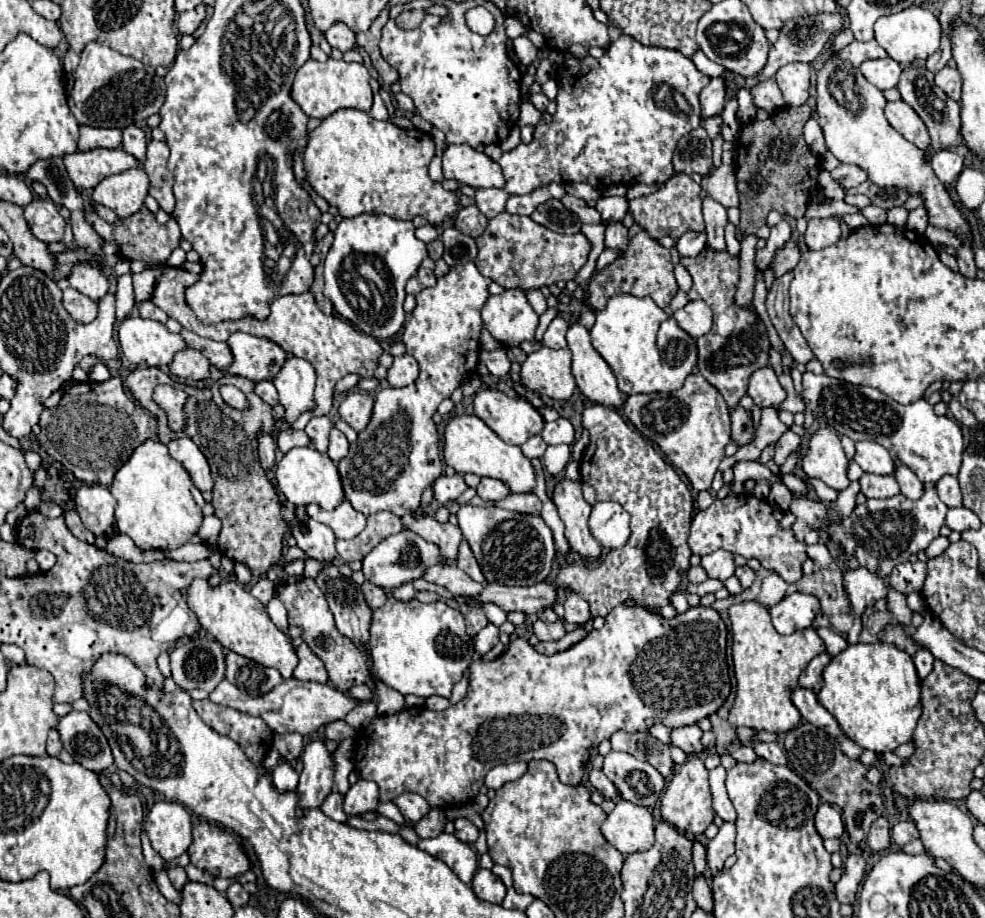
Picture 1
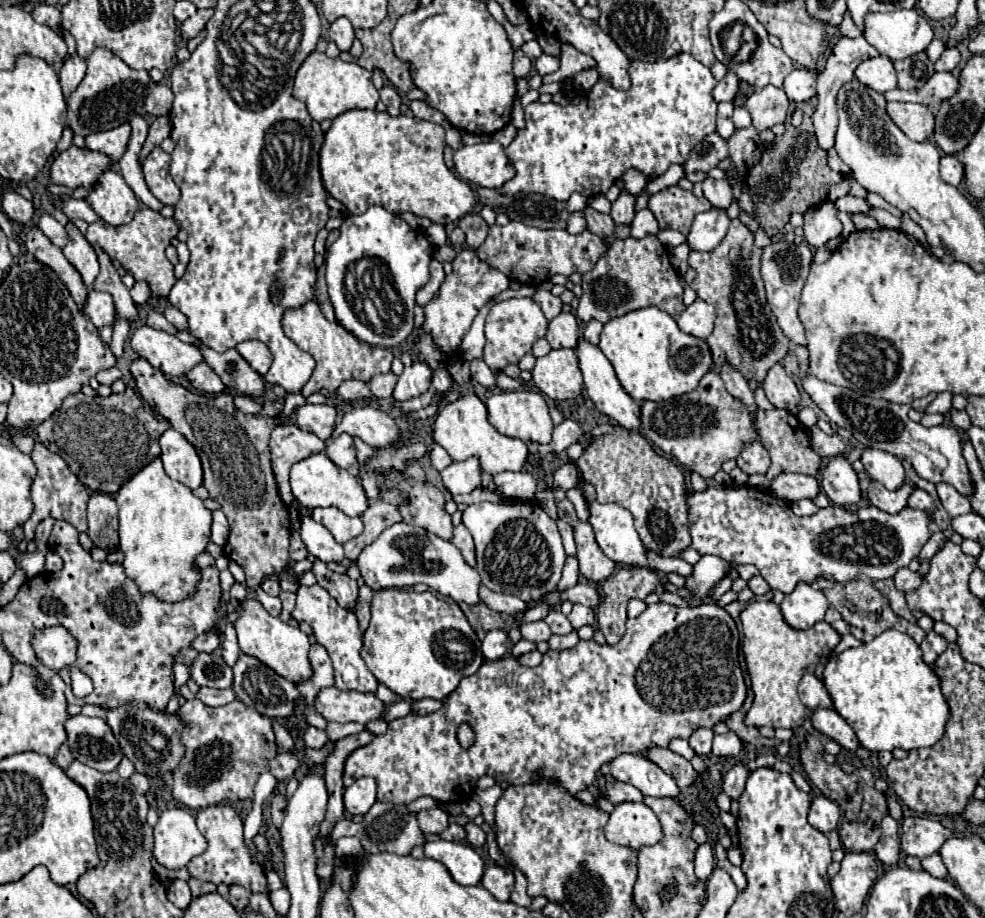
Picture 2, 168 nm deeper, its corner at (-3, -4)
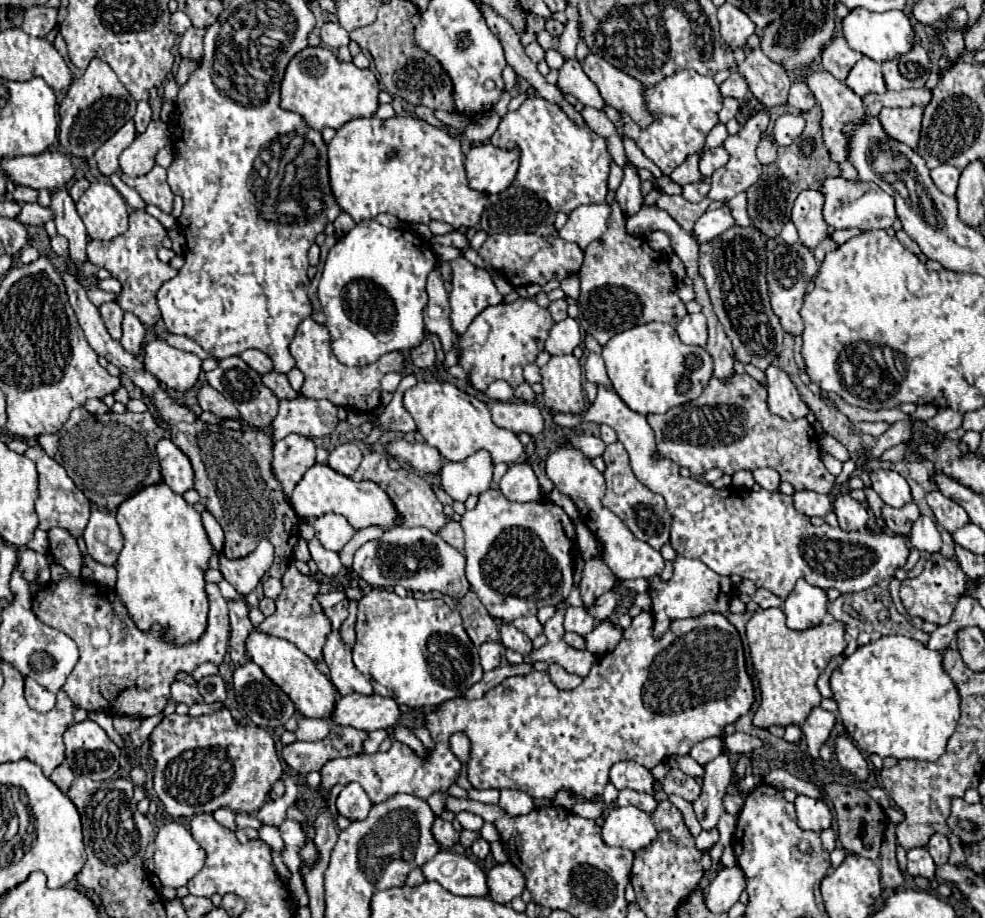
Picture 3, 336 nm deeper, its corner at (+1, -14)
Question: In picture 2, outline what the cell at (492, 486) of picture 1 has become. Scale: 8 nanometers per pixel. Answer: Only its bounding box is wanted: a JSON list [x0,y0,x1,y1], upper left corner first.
[494,472,536,500]

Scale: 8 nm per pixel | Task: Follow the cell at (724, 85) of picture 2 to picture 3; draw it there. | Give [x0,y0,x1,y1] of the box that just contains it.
[720,70,748,100]

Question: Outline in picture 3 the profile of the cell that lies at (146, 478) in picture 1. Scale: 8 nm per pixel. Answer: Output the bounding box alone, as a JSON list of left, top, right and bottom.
[114,484,214,644]

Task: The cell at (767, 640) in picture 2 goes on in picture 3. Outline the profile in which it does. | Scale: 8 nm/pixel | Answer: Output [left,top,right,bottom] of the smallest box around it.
[746,608,846,726]

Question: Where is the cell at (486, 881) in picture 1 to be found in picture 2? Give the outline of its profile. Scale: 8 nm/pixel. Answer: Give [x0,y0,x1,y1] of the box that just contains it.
[480,866,514,902]

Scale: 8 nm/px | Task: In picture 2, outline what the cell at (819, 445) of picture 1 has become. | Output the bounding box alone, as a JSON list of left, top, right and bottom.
[820,456,860,506]

